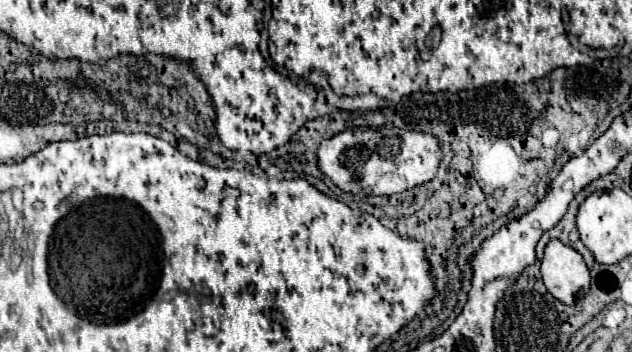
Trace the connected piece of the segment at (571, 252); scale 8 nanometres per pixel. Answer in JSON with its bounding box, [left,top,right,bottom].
[541,239,589,305]

